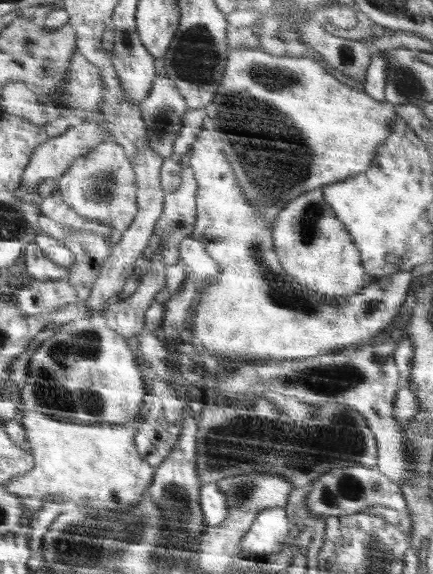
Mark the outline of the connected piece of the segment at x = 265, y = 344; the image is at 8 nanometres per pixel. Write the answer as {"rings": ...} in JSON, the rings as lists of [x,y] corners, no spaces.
{"rings":[[[202,127],[191,145],[189,157],[189,167],[182,168],[177,190],[164,197],[162,213],[154,227],[154,235],[163,242],[160,255],[165,267],[181,261],[181,243],[192,235],[203,245],[207,255],[218,264],[220,270],[216,277],[209,280],[209,284],[197,292],[197,299],[193,302],[194,309],[187,318],[190,322],[185,338],[189,344],[200,348],[219,365],[237,369],[249,361],[294,360],[335,352],[335,349],[355,345],[377,335],[397,317],[399,305],[403,305],[405,295],[411,287],[411,272],[398,272],[376,279],[363,287],[358,294],[335,300],[338,301],[337,304],[327,304],[327,297],[323,298],[323,295],[299,285],[282,268],[282,261],[278,259],[274,248],[273,225],[245,199],[243,190],[237,186],[237,177],[231,169],[231,163],[227,161],[223,147],[215,141],[215,135]]]}

